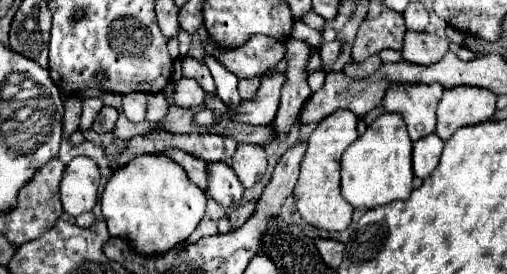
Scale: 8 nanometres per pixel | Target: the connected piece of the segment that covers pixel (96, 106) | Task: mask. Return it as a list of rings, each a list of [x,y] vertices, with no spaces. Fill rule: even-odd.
[[[86,98],[82,104],[84,104],[84,112],[82,112],[82,120],[80,120],[80,130],[90,130],[92,122],[94,122],[96,114],[102,110],[104,102],[102,102],[102,98]]]

